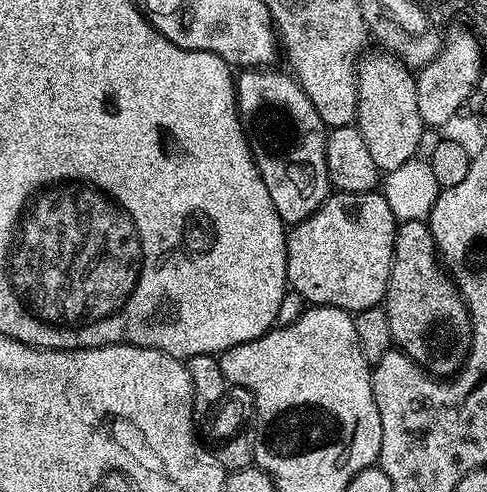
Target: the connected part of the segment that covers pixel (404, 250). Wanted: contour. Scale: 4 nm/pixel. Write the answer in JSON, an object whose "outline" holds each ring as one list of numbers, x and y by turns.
{"outline":[[405,220,396,227,395,245,393,246,393,262,391,263,391,273,389,274,389,282,387,283,387,294,385,297,385,307,387,317,389,318,389,330,391,331,391,343,398,351,407,355,414,364,420,364,424,372,431,373,435,378,450,378,463,367,467,352,471,348,471,317,467,315,467,307,465,302,459,296,459,291,455,289,455,281,445,271,438,255,435,243,431,237,431,229,422,220]]}

